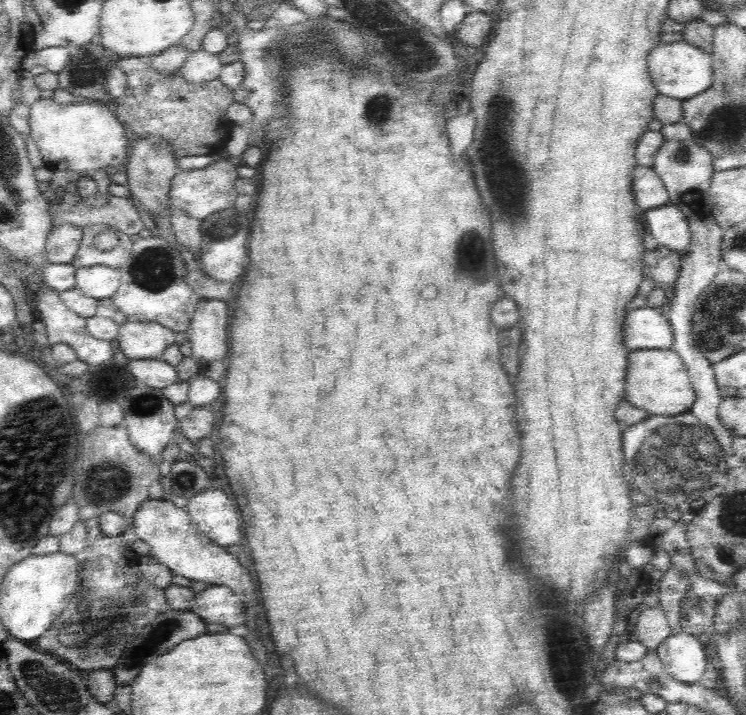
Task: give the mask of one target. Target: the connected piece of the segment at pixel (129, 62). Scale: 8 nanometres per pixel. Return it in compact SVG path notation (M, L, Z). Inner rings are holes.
M125 56L116 62L126 74L126 94L120 100L110 102L114 115L126 126L130 136L142 138L145 136L160 136L174 147L176 158L182 156L200 156L218 152L225 146L232 127L226 111L234 102L234 89L228 88L219 78L203 83L190 83L178 73L164 75L155 70L152 57Z

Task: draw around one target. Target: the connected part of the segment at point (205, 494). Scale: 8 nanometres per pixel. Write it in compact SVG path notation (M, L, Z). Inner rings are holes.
M206 488L194 494L185 506L199 532L217 546L226 548L242 540L242 516L236 508L218 488Z

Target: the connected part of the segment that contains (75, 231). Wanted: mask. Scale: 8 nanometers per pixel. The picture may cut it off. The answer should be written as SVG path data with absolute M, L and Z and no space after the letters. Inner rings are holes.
M55 224L46 236L44 257L46 262L52 264L68 264L72 262L80 241L83 229L71 224Z

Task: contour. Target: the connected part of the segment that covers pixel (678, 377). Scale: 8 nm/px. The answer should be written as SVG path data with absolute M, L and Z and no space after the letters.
M671 348L666 350L629 351L624 399L649 416L677 416L690 411L696 400L682 357Z

